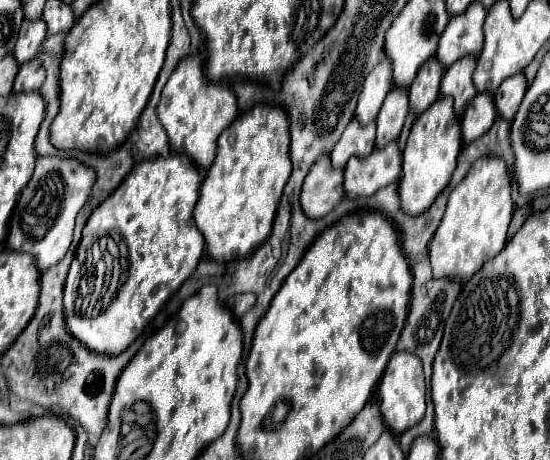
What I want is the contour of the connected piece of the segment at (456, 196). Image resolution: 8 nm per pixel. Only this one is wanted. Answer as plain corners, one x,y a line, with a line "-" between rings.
484,157
472,163
468,175
450,193
446,213
430,243
434,277
460,277
468,281
488,259
494,259
506,245
508,225
514,213
510,197
512,177
502,157

